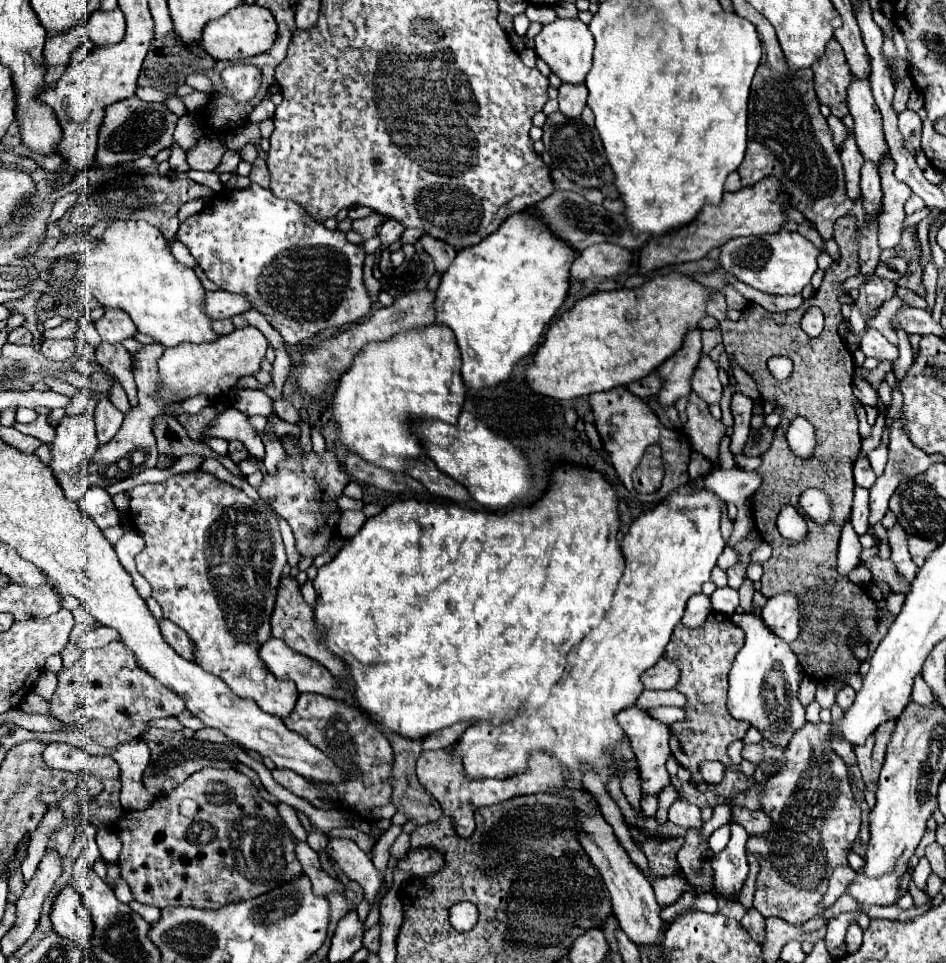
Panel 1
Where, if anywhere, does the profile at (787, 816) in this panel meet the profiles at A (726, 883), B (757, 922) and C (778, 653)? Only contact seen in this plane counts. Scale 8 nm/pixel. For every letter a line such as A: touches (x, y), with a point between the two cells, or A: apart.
A: touches (747, 842)
B: touches (759, 912)
C: touches (793, 732)

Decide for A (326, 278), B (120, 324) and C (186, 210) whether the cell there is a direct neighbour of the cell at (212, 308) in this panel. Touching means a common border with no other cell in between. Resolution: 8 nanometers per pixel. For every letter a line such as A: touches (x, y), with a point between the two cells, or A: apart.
A: touches (239, 294)
B: apart
C: apart

